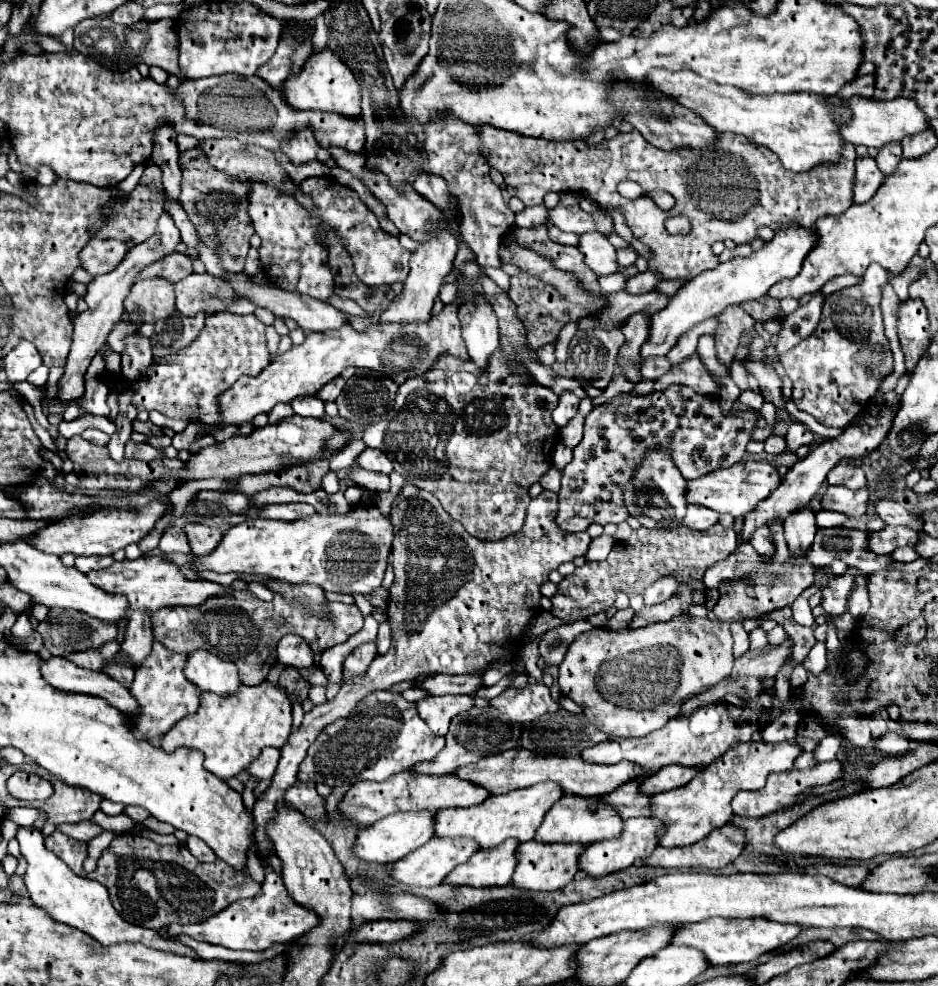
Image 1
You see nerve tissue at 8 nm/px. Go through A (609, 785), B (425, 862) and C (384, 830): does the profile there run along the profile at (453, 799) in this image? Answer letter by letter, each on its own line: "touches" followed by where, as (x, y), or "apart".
A: touches (472, 782)
B: apart
C: touches (398, 812)

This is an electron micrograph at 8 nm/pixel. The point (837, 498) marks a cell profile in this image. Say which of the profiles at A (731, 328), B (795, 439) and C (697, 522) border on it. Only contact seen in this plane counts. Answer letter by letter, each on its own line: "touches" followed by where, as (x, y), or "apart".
A: apart
B: apart
C: apart

